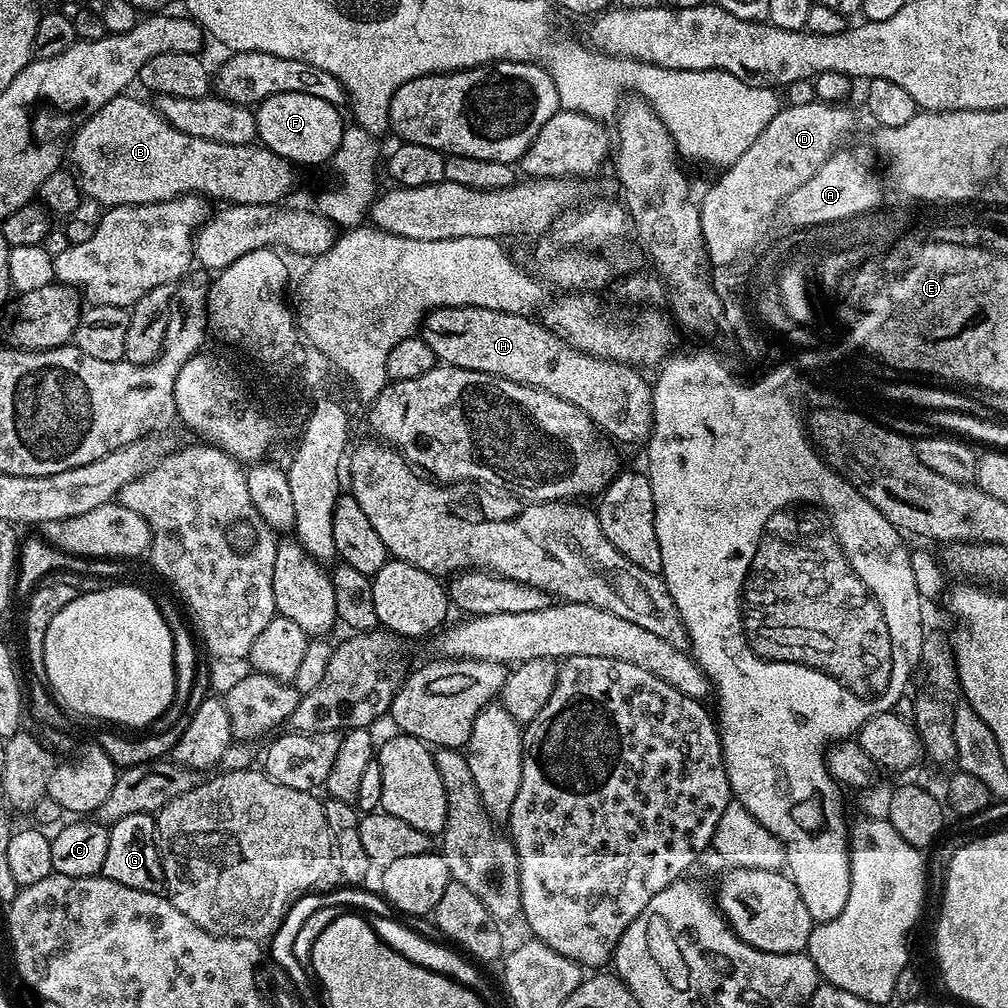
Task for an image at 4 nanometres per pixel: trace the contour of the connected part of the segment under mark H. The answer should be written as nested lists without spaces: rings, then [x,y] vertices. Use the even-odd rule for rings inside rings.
[[[435,308],[434,311],[429,312],[428,315],[424,317],[422,335],[426,346],[430,346],[430,350],[434,350],[436,359],[441,365],[450,368],[461,368],[462,370],[478,370],[482,374],[494,374],[495,376],[506,378],[510,382],[518,382],[519,384],[525,384],[526,386],[537,388],[543,392],[549,392],[558,398],[562,398],[566,402],[570,402],[574,406],[578,406],[578,410],[582,410],[592,419],[593,425],[596,425],[602,432],[603,430],[609,432],[614,439],[626,444],[645,443],[651,435],[651,383],[649,381],[646,382],[643,376],[637,373],[639,371],[635,367],[627,364],[618,364],[613,360],[599,360],[596,356],[587,356],[586,353],[569,346],[564,340],[558,339],[551,330],[544,327],[543,323],[536,321],[535,324],[534,321],[528,319],[532,318],[524,314],[499,312],[498,310],[486,310],[485,308]]]

